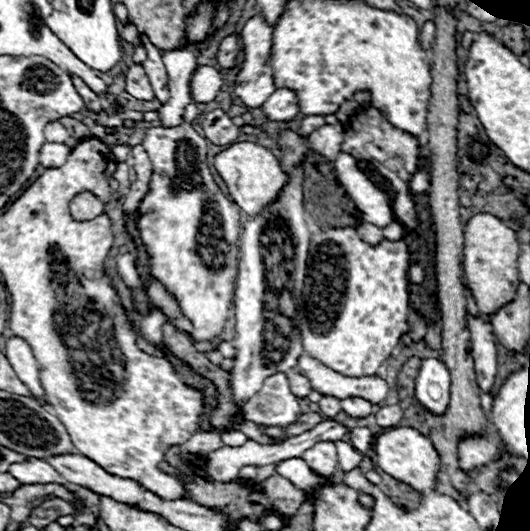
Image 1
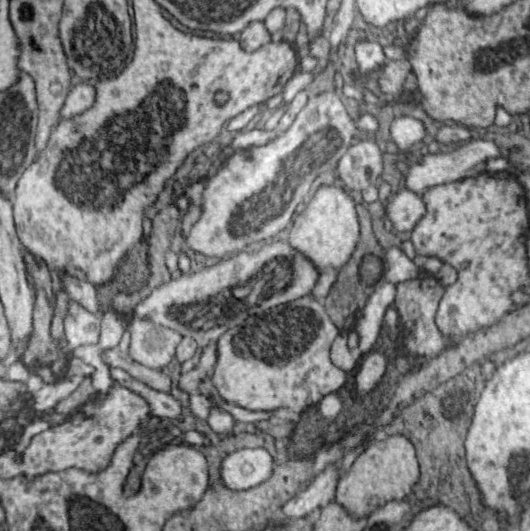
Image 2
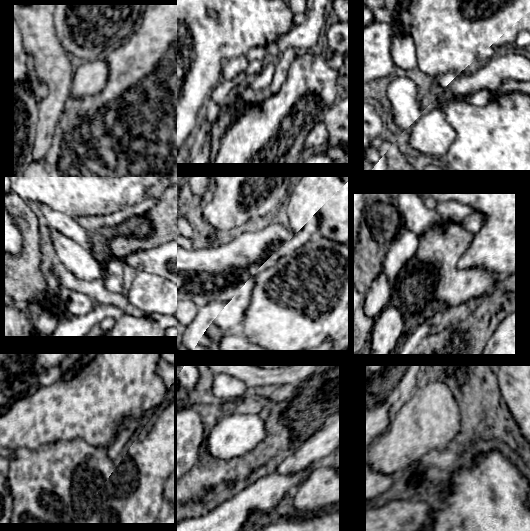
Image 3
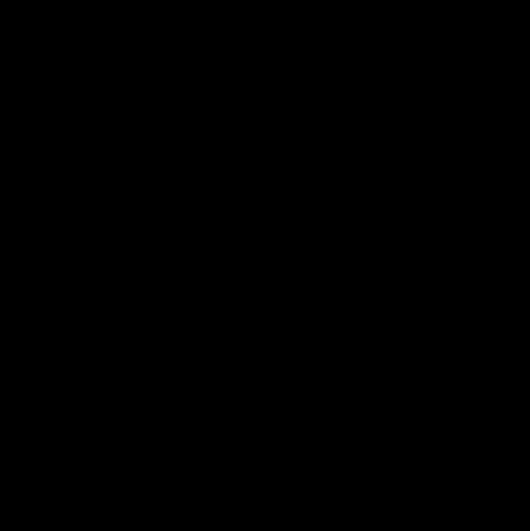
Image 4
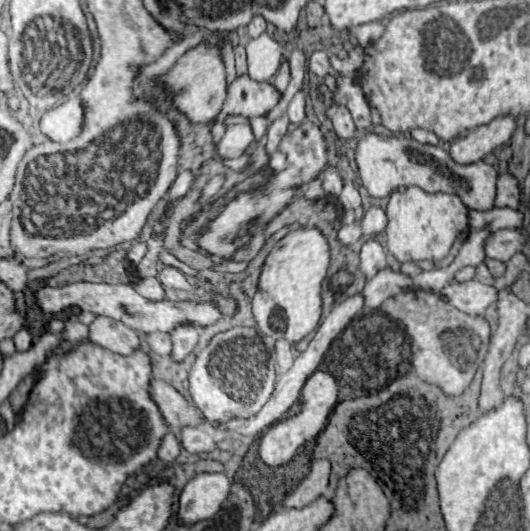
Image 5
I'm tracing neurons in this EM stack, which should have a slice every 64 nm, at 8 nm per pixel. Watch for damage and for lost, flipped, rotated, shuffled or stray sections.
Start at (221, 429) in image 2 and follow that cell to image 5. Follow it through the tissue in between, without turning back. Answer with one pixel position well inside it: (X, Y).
(195, 441)

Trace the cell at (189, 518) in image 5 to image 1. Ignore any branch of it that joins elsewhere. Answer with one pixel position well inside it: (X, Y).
(433, 387)

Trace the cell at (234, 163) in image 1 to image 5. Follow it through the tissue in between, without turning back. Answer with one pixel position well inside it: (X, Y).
(286, 306)

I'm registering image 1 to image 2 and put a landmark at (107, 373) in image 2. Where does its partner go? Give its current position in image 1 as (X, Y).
(276, 459)

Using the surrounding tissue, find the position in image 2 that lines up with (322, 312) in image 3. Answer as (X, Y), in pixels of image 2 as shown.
(285, 369)

